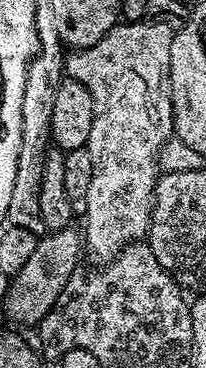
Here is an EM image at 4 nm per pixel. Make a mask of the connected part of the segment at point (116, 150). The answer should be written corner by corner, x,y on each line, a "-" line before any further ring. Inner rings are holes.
123,21
96,44
65,55
65,77
76,79
92,92
92,132
88,132
84,147
92,156
84,246
98,260
115,258
131,242
147,237
154,185
160,177
158,153
174,134
170,99
170,49
174,36
168,24

